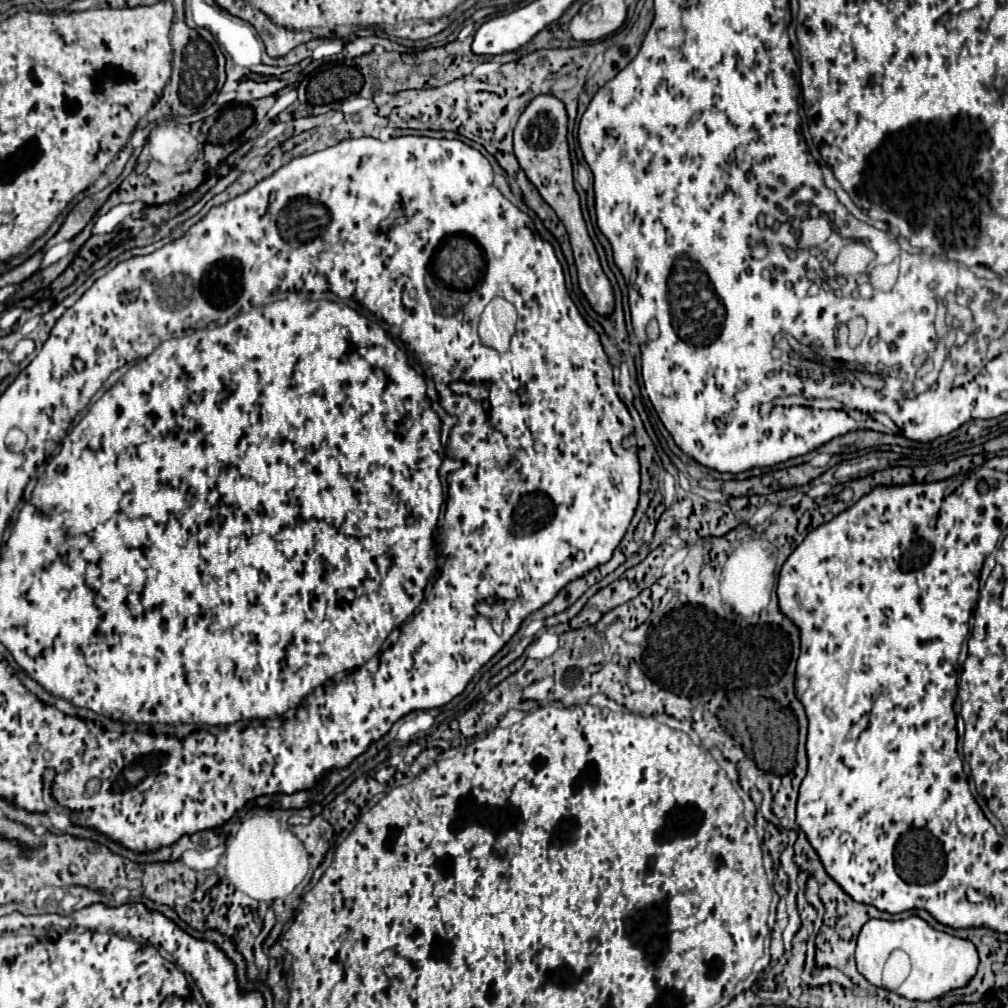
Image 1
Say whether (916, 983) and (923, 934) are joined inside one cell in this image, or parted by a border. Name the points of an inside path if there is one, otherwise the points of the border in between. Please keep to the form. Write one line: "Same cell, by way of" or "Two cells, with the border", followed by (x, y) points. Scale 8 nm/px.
Same cell, by way of (927, 959)

